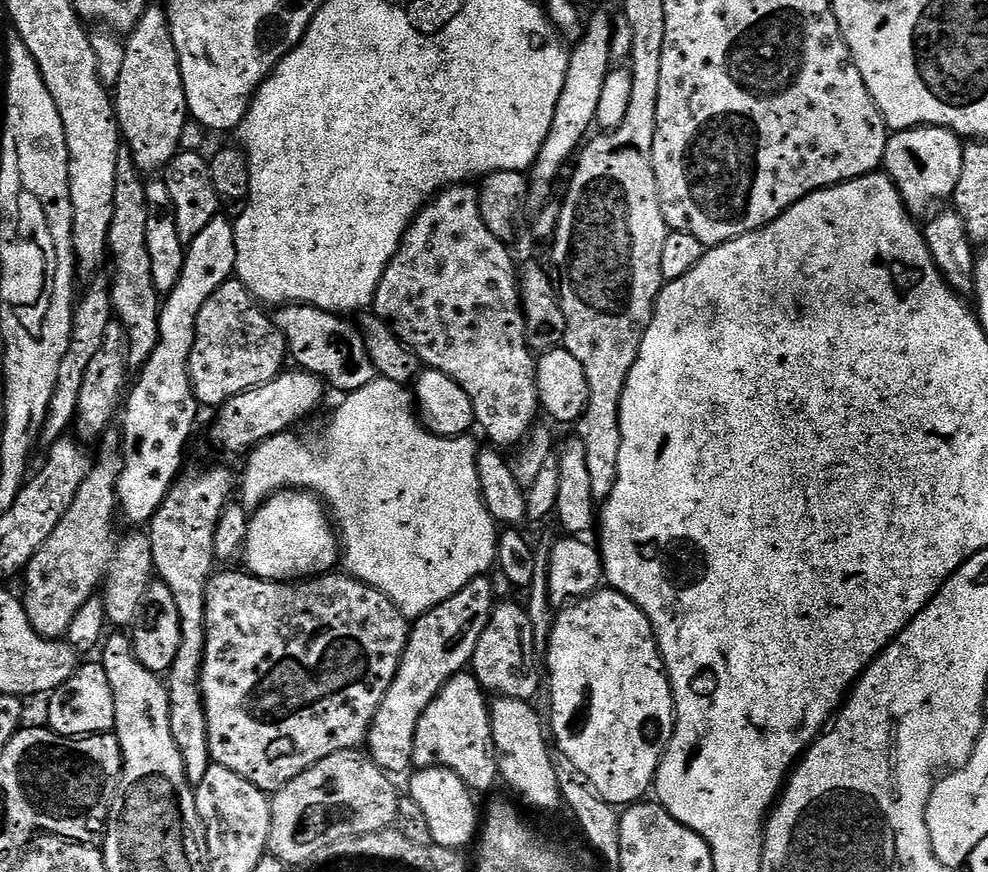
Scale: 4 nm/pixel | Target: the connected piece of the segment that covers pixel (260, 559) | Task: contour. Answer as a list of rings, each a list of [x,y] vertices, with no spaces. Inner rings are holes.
[[[281,490],[268,497],[251,513],[242,560],[248,563],[247,571],[263,580],[295,582],[311,577],[314,570],[320,574],[331,573],[335,569],[332,567],[338,564],[338,536],[323,499],[307,490]]]

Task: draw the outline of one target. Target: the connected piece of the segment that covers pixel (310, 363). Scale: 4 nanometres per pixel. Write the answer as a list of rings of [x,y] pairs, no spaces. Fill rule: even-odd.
[[[282,304],[271,317],[288,344],[291,363],[317,376],[329,389],[337,388],[340,394],[357,392],[377,379],[374,362],[370,362],[370,354],[366,354],[366,344],[357,325],[348,321],[351,319],[315,308],[313,304]]]

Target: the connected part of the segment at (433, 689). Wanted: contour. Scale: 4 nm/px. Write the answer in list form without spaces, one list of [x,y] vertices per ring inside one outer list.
[[[483,575],[462,586],[458,594],[434,606],[425,616],[415,617],[408,634],[408,645],[400,659],[398,672],[394,674],[394,682],[390,682],[390,690],[386,690],[386,696],[382,698],[382,704],[378,706],[368,728],[366,752],[381,770],[397,774],[396,772],[404,771],[407,773],[413,767],[414,734],[418,730],[418,718],[422,718],[426,706],[440,693],[442,686],[471,665],[474,646],[478,646],[478,638],[482,638],[482,630],[486,630],[486,622],[490,622],[490,614],[497,603],[498,599],[491,590],[489,577]]]

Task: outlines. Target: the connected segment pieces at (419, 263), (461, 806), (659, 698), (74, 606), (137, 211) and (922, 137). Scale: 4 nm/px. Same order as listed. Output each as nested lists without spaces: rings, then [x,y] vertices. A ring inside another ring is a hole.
[[[463,183],[451,188],[445,188],[442,192],[437,192],[421,208],[420,213],[413,218],[412,224],[404,232],[404,237],[394,254],[394,258],[388,263],[386,270],[382,274],[380,285],[376,291],[374,312],[375,315],[382,317],[395,330],[396,336],[403,344],[416,351],[421,362],[427,367],[436,368],[442,374],[454,378],[454,382],[458,382],[458,386],[462,386],[462,390],[466,390],[466,394],[470,394],[470,402],[474,406],[474,414],[476,415],[476,424],[479,427],[484,427],[485,434],[493,440],[489,441],[497,449],[509,450],[508,448],[512,447],[512,449],[515,449],[528,440],[529,433],[538,420],[536,419],[536,412],[539,413],[541,411],[540,395],[536,385],[537,357],[532,349],[528,347],[528,339],[526,338],[526,322],[524,321],[524,311],[520,305],[518,264],[512,261],[512,256],[508,253],[509,245],[505,241],[499,240],[494,234],[490,234],[486,222],[482,220],[480,193],[475,187],[468,187],[472,186]]]
[[[422,768],[411,773],[412,781],[406,788],[407,795],[418,802],[418,807],[425,812],[430,825],[432,844],[442,847],[450,847],[457,850],[464,850],[468,843],[473,843],[478,832],[478,808],[473,793],[448,768]]]
[[[601,587],[555,613],[546,655],[546,692],[548,688],[552,699],[550,736],[555,747],[578,766],[581,776],[606,803],[627,806],[643,801],[653,787],[662,755],[661,745],[648,740],[644,731],[653,720],[661,737],[667,738],[672,734],[676,715],[672,684],[646,614],[615,588]]]
[[[115,430],[105,432],[98,447],[100,457],[95,457],[86,482],[82,482],[78,494],[74,494],[70,510],[62,514],[62,522],[54,526],[54,534],[46,538],[22,573],[22,599],[30,626],[34,626],[39,636],[47,636],[49,640],[67,637],[74,614],[97,595],[96,587],[103,582],[104,576],[108,576],[102,593],[104,609],[109,621],[116,626],[128,626],[135,621],[144,603],[144,591],[154,580],[149,537],[144,534],[132,536],[129,540],[116,537],[116,483],[122,463],[121,433]]]
[[[121,150],[118,154],[117,173],[114,181],[114,219],[110,221],[108,235],[110,268],[112,264],[112,310],[128,335],[128,367],[139,370],[150,358],[160,337],[158,322],[162,294],[154,286],[154,274],[150,274],[150,250],[146,250],[145,173],[138,170],[127,150]]]
[[[921,126],[919,128],[907,128],[901,132],[892,132],[889,135],[882,168],[894,182],[898,194],[904,200],[904,204],[913,217],[923,217],[925,214],[931,213],[937,206],[943,205],[955,197],[958,178],[962,178],[964,146],[965,141],[948,128]]]

